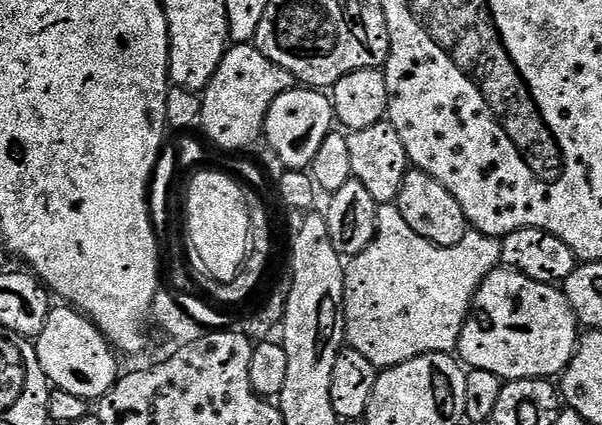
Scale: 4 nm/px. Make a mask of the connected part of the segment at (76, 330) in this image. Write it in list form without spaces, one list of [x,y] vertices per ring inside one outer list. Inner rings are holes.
[[[70,306],[52,307],[49,322],[45,322],[45,330],[41,330],[34,345],[48,381],[58,391],[77,394],[77,398],[82,400],[98,401],[99,397],[111,391],[121,375],[115,361],[117,352],[111,341],[91,319]]]

